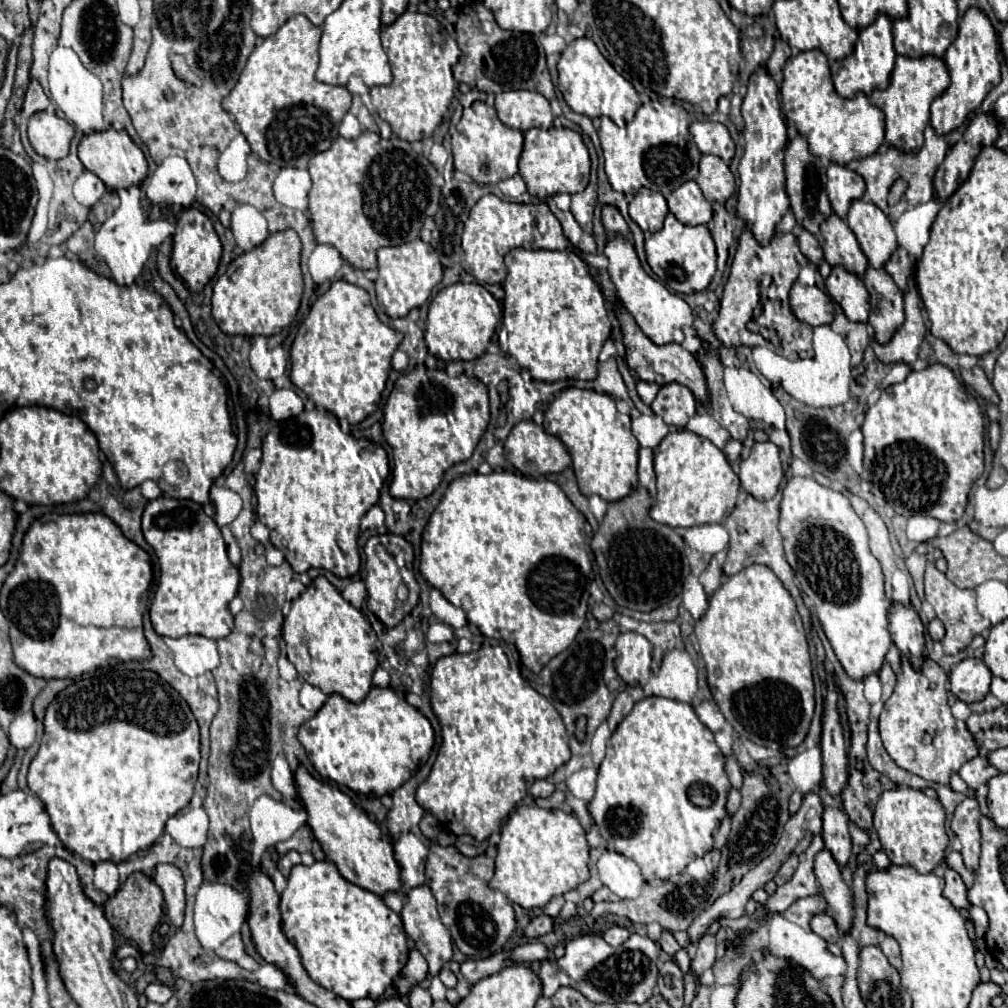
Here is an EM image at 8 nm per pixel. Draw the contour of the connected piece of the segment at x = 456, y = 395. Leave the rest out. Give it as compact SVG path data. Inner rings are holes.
M426 365L402 373L386 401L382 423L394 459L390 495L396 499L428 497L448 467L472 457L489 420L488 389L480 379L466 373L450 377L444 369L428 369Z

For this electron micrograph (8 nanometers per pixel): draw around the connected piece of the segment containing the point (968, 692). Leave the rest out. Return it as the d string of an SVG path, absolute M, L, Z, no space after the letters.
M962 659L952 667L950 691L964 703L982 701L990 689L992 673L982 659Z

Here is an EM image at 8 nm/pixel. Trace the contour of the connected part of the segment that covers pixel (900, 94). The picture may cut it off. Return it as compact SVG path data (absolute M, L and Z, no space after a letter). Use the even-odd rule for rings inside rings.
M898 55L890 83L886 89L874 89L870 93L870 101L884 111L886 117L886 139L890 145L904 149L904 151L916 151L924 143L924 127L930 121L930 103L950 85L948 69L944 59L934 55L924 57L906 57Z

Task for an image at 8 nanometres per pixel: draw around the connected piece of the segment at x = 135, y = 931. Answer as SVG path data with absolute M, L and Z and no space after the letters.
M132 873L126 879L126 883L116 891L116 895L108 897L102 909L104 909L106 919L114 927L114 931L118 931L124 937L132 937L138 945L142 941L146 947L146 943L152 945L152 933L162 921L162 905L164 905L164 899L162 899L160 887L144 873Z

